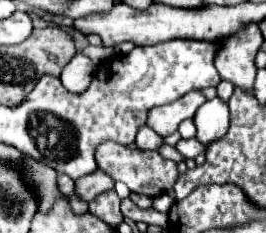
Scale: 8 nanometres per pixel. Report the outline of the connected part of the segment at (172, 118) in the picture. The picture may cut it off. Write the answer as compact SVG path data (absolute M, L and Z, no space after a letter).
M194 91L194 93L186 93L184 97L180 97L178 101L172 101L168 105L162 107L154 107L148 113L148 121L146 125L150 129L154 129L160 137L172 135L178 131L178 125L184 119L192 119L194 113L198 111L200 105L206 103L206 97L202 91Z

